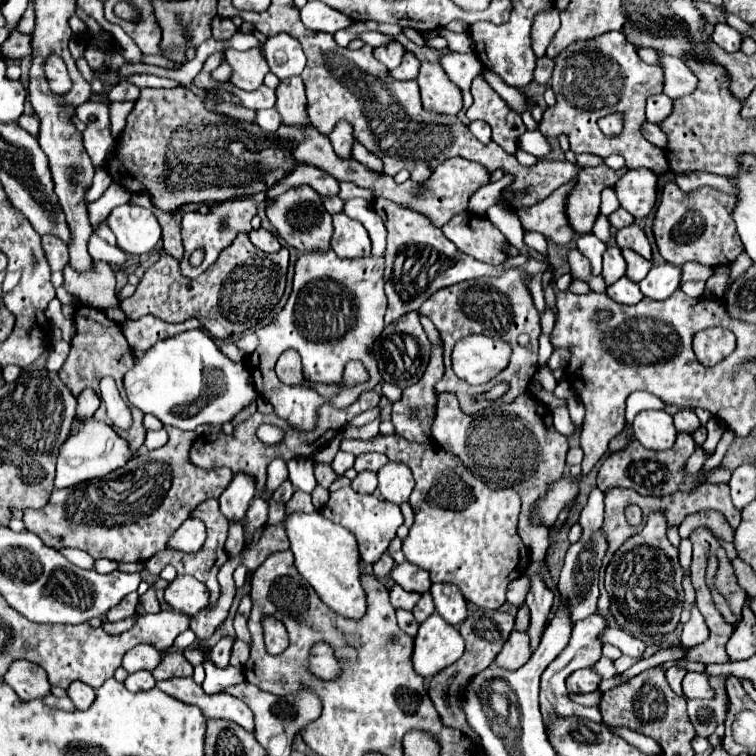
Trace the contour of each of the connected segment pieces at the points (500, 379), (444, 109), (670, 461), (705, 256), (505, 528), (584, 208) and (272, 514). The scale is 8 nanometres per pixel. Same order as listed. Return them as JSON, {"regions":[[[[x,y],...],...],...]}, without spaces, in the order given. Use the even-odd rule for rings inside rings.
{"regions":[[[[519,267],[503,269],[495,277],[483,277],[479,281],[467,281],[467,283],[463,281],[463,285],[451,285],[447,289],[439,289],[439,293],[433,293],[419,307],[419,313],[427,315],[433,321],[433,325],[437,327],[437,331],[441,333],[441,339],[443,339],[445,373],[443,379],[435,386],[438,394],[441,391],[455,393],[459,397],[459,404],[463,407],[465,413],[477,413],[477,411],[490,407],[494,403],[497,405],[511,403],[511,401],[515,401],[517,395],[527,393],[531,377],[539,369],[539,365],[537,365],[537,353],[539,353],[537,337],[541,333],[541,323],[539,323],[539,311],[535,309],[535,305],[531,301],[531,293],[527,293],[527,285],[523,285],[523,273],[519,273]],[[471,333],[503,337],[513,345],[513,355],[511,355],[509,365],[489,383],[480,387],[464,384],[453,370],[449,369],[449,366],[452,366],[451,353],[455,341],[459,341],[461,337],[467,337]],[[497,383],[507,383],[509,385],[509,391],[503,397],[494,401],[474,401],[472,397],[475,393],[473,391],[482,393],[490,390],[491,387],[495,387]]],[[[423,61],[417,75],[417,83],[421,89],[423,107],[427,111],[443,115],[457,115],[461,111],[463,107],[461,91],[449,81],[441,65]]],[[[677,433],[677,441],[671,449],[665,451],[651,451],[639,445],[639,441],[631,441],[627,449],[611,453],[597,475],[597,487],[601,491],[607,491],[609,487],[629,487],[635,489],[641,495],[655,495],[655,497],[667,497],[669,493],[675,493],[685,483],[685,463],[687,457],[695,451],[695,441],[687,433]]],[[[675,181],[665,183],[661,191],[661,203],[655,211],[653,221],[655,241],[663,259],[673,265],[683,265],[687,261],[695,261],[707,267],[731,265],[737,255],[745,251],[731,217],[735,201],[737,197],[709,187],[697,189],[693,193],[683,193]]],[[[377,435],[371,441],[343,441],[340,450],[355,457],[377,451],[385,453],[389,461],[403,461],[411,467],[417,481],[409,497],[415,523],[403,541],[403,553],[409,563],[429,571],[433,583],[457,585],[463,597],[479,609],[495,611],[505,603],[507,585],[513,577],[523,575],[529,565],[529,549],[517,533],[521,501],[513,489],[493,491],[437,445],[411,443],[399,435]]],[[[599,165],[595,169],[581,169],[577,175],[577,183],[569,191],[565,201],[565,215],[569,227],[577,233],[589,233],[595,219],[599,217],[599,195],[605,187],[617,183],[627,173],[627,167],[615,171],[607,165]]],[[[269,499],[267,525],[283,525],[291,541],[291,551],[295,555],[297,571],[311,583],[323,603],[327,603],[335,613],[359,619],[365,613],[365,593],[359,583],[359,551],[357,541],[351,531],[325,519],[321,513],[287,513],[285,503]]]]}

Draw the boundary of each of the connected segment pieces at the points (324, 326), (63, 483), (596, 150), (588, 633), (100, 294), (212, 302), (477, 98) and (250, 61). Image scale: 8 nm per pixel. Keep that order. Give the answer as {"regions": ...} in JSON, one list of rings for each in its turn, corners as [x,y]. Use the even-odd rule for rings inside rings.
{"regions":[[[[333,251],[327,253],[303,253],[297,263],[295,263],[295,279],[293,279],[293,293],[289,295],[287,305],[283,307],[281,313],[275,315],[275,319],[257,331],[259,337],[259,347],[255,349],[253,355],[247,357],[245,365],[253,375],[253,383],[257,393],[267,399],[273,405],[273,411],[281,417],[287,419],[289,425],[295,425],[297,431],[301,429],[315,429],[315,409],[319,409],[319,405],[323,405],[323,401],[331,401],[331,405],[335,405],[337,409],[345,409],[349,405],[353,405],[359,399],[359,393],[375,389],[377,383],[383,381],[383,377],[379,377],[379,369],[375,365],[375,357],[373,357],[373,341],[379,337],[379,333],[385,327],[385,311],[387,311],[387,297],[383,291],[383,257],[363,257],[363,259],[339,259]],[[285,349],[297,349],[301,359],[303,359],[303,371],[305,377],[311,381],[321,381],[321,383],[337,383],[341,381],[341,373],[347,361],[351,359],[361,359],[363,365],[369,371],[369,381],[363,385],[355,385],[355,387],[343,387],[339,391],[339,395],[325,399],[319,397],[313,389],[309,389],[307,385],[295,385],[289,387],[285,383],[281,383],[275,377],[275,363],[277,357],[285,351]]],[[[87,419],[83,421],[77,431],[71,433],[71,437],[63,443],[57,459],[57,477],[55,477],[55,487],[73,487],[77,483],[105,477],[109,471],[123,467],[135,453],[127,447],[127,441],[123,441],[107,423]]],[[[609,31],[591,41],[577,41],[561,51],[555,59],[551,87],[557,95],[557,103],[545,111],[539,125],[545,137],[567,133],[573,153],[593,153],[601,157],[619,153],[625,157],[629,169],[647,167],[657,175],[665,175],[669,171],[663,149],[651,145],[641,135],[645,99],[649,95],[663,93],[663,71],[643,63],[637,49],[627,41],[627,37],[623,37],[623,33]],[[613,111],[625,111],[625,129],[619,137],[605,137],[597,127],[597,119]]],[[[593,613],[591,617],[585,617],[583,621],[577,621],[575,627],[573,627],[573,633],[571,633],[571,641],[567,645],[567,649],[543,671],[541,675],[541,693],[539,693],[539,703],[541,703],[541,713],[543,713],[543,719],[547,721],[551,713],[557,713],[557,715],[579,715],[583,719],[591,719],[595,723],[603,723],[603,717],[599,711],[591,711],[589,707],[583,707],[583,705],[577,705],[571,701],[569,697],[569,691],[565,691],[565,679],[577,671],[577,669],[585,669],[585,667],[593,667],[593,663],[601,657],[601,641],[599,641],[599,633],[603,633],[603,629],[607,629],[607,619],[599,613]]],[[[95,261],[95,269],[89,273],[77,273],[67,265],[63,277],[63,287],[71,295],[79,297],[83,305],[93,305],[99,309],[119,307],[119,299],[115,293],[115,273],[107,263]]],[[[239,235],[207,271],[197,279],[189,279],[179,273],[173,257],[161,253],[161,259],[143,275],[137,291],[121,301],[121,309],[127,319],[139,319],[147,313],[167,323],[197,319],[211,337],[225,341],[255,327],[275,309],[285,293],[287,261],[289,251],[285,247],[277,253],[263,253],[251,245],[247,235]]],[[[479,75],[471,85],[473,105],[467,109],[467,117],[471,121],[483,119],[493,129],[493,141],[501,145],[507,153],[515,153],[517,137],[525,133],[525,125],[521,117],[511,111],[505,101],[489,87],[489,83]]],[[[257,47],[249,51],[225,49],[225,61],[233,67],[231,83],[235,83],[239,89],[245,89],[245,91],[253,91],[261,87],[263,77],[269,73],[269,65]]]]}

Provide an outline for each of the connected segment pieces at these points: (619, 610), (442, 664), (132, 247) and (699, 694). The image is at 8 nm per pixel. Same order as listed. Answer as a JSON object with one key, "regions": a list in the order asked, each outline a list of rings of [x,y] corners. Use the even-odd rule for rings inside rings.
{"regions":[[[[655,511],[649,515],[643,531],[615,551],[607,567],[605,589],[611,597],[611,613],[625,631],[643,635],[669,633],[677,627],[683,607],[681,579],[683,569],[677,559],[677,549],[667,539],[665,517]]],[[[441,615],[427,617],[415,635],[413,643],[413,669],[421,677],[433,677],[441,669],[449,667],[463,655],[463,637]]],[[[115,207],[107,217],[107,225],[117,237],[117,247],[129,255],[149,253],[161,239],[161,227],[155,215],[143,207]]],[[[687,673],[683,679],[683,695],[687,699],[711,699],[713,689],[709,687],[707,675],[703,673]]]]}

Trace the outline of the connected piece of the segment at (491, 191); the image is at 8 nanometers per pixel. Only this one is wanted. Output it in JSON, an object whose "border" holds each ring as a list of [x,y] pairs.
{"border":[[[507,173],[500,180],[481,187],[474,193],[469,200],[469,210],[471,213],[479,213],[486,211],[492,205],[497,204],[501,200],[501,191],[513,182],[514,177]]]}

